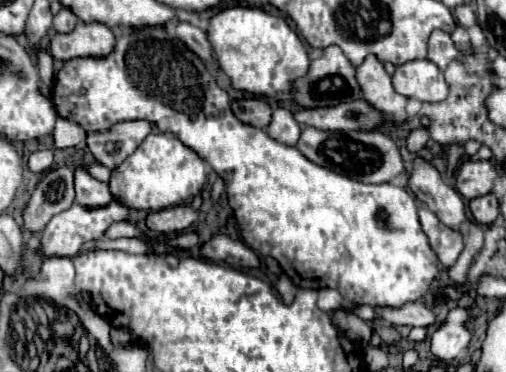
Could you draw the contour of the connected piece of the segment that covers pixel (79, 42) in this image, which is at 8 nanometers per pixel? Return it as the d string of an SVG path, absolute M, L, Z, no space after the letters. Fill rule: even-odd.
M78 23L72 33L54 33L50 53L54 59L68 61L74 57L104 57L116 45L116 37L102 23Z

